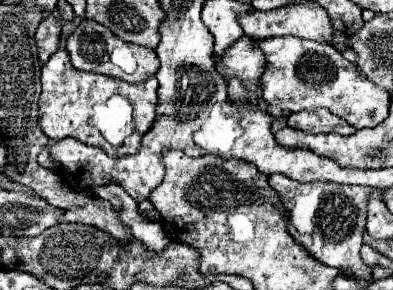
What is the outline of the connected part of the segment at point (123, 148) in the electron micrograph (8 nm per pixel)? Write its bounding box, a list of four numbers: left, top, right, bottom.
[39,50,159,158]

